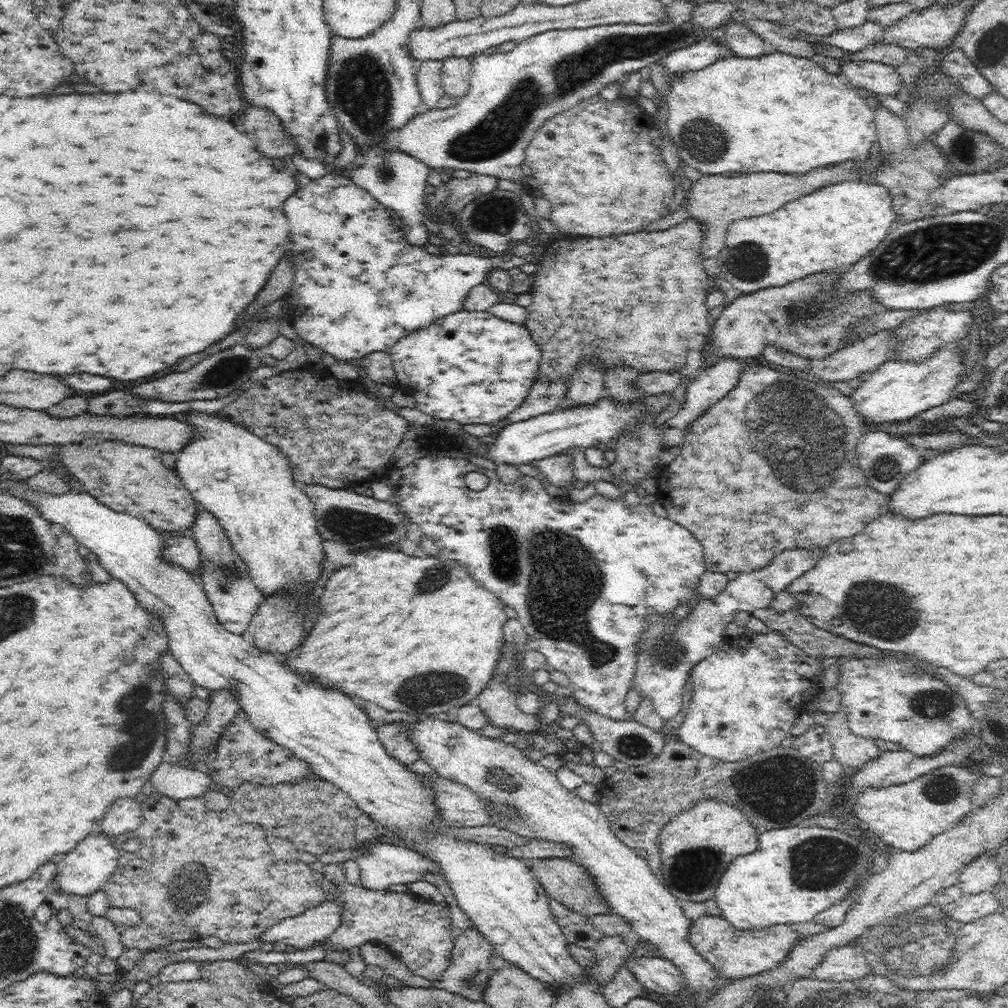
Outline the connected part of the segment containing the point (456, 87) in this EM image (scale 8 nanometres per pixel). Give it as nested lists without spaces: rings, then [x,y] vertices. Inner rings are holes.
[[[447,56],[441,60],[441,84],[446,95],[460,98],[468,92],[471,63],[467,57]]]

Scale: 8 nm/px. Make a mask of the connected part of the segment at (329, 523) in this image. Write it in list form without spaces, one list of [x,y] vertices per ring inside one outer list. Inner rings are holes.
[[[318,484],[305,485],[302,489],[315,506],[315,519],[321,537],[346,544],[355,554],[368,548],[396,547],[408,534],[407,516],[397,503],[392,503],[390,500],[384,501],[366,496],[362,489],[332,489]]]

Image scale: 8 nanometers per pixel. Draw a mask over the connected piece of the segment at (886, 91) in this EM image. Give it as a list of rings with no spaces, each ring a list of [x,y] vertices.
[[[849,57],[840,60],[842,75],[846,75],[852,84],[865,88],[876,95],[894,95],[901,88],[900,75],[893,66],[874,61],[852,61]]]

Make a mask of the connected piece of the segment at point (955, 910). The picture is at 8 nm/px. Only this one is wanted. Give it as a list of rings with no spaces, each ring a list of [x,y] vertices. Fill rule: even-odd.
[[[995,891],[963,895],[957,901],[942,905],[942,909],[952,920],[956,920],[956,923],[969,924],[1001,911],[998,897],[1001,898],[1002,895]]]

